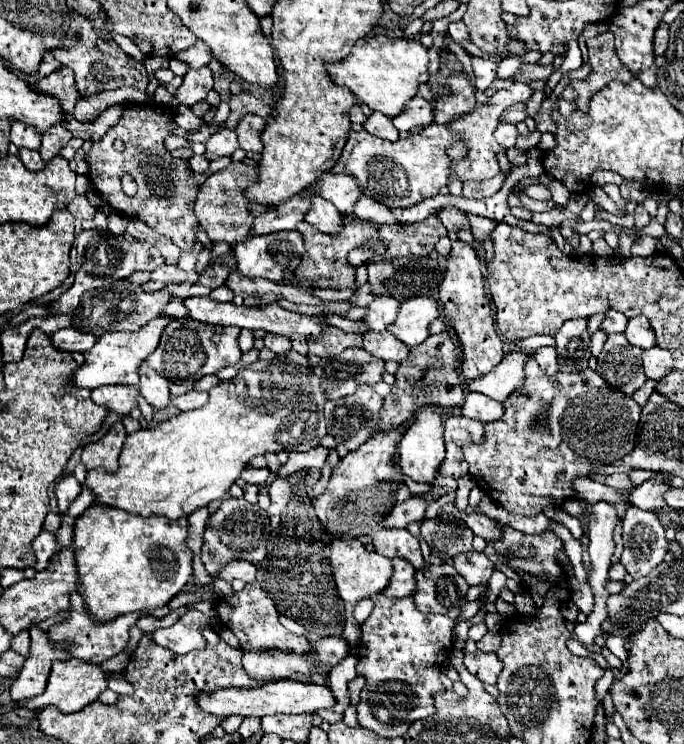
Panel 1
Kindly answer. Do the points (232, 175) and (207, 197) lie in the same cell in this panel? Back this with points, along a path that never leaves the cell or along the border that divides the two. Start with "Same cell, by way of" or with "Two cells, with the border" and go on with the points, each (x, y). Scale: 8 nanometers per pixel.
Same cell, by way of (216, 183)

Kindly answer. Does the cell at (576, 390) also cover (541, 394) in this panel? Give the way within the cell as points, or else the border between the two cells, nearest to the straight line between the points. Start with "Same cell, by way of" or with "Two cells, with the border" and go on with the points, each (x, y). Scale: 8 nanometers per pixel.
Same cell, by way of (558, 394)

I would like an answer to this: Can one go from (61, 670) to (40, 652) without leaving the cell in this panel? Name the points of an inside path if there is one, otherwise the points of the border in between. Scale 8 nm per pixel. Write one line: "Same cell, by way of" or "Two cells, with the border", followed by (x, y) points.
Two cells, with the border (19, 705), (23, 700), (33, 699), (45, 691), (48, 677), (52, 670), (52, 663), (55, 661), (66, 661), (69, 658)

